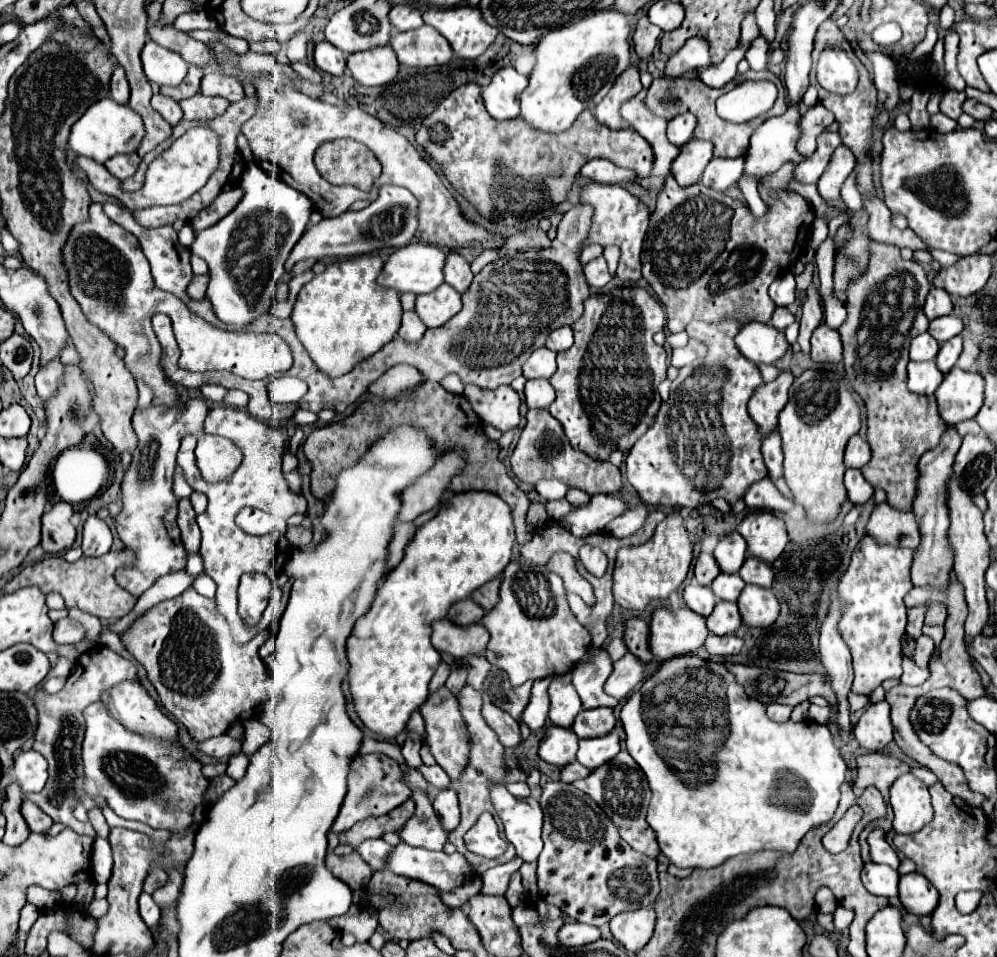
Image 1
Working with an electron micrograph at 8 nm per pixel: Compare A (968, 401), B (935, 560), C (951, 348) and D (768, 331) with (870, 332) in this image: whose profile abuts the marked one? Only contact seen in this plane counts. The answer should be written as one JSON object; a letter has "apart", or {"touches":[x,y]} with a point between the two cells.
{"A":{"touches":[938,411]},"B":{"touches":[917,467]},"C":"apart","D":"apart"}

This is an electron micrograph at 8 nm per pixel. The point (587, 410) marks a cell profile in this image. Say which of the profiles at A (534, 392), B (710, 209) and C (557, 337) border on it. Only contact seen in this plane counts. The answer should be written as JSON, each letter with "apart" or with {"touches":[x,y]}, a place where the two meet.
{"A":{"touches":[554,391]},"B":{"touches":[663,306]},"C":{"touches":[573,341]}}

